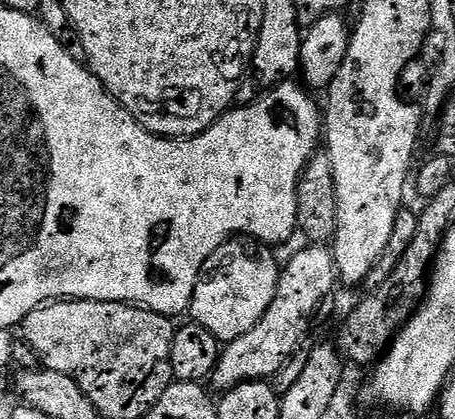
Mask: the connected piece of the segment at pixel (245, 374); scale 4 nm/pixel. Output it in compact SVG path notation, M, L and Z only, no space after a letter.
M315 243L289 259L289 263L282 266L273 303L269 303L269 311L265 311L261 323L257 323L253 331L245 331L241 339L233 339L222 346L217 367L209 378L210 384L215 384L219 391L226 391L246 381L274 378L287 359L306 342L303 340L306 339L319 308L322 305L327 309L334 307L334 299L327 296L339 284L335 254L330 248Z

